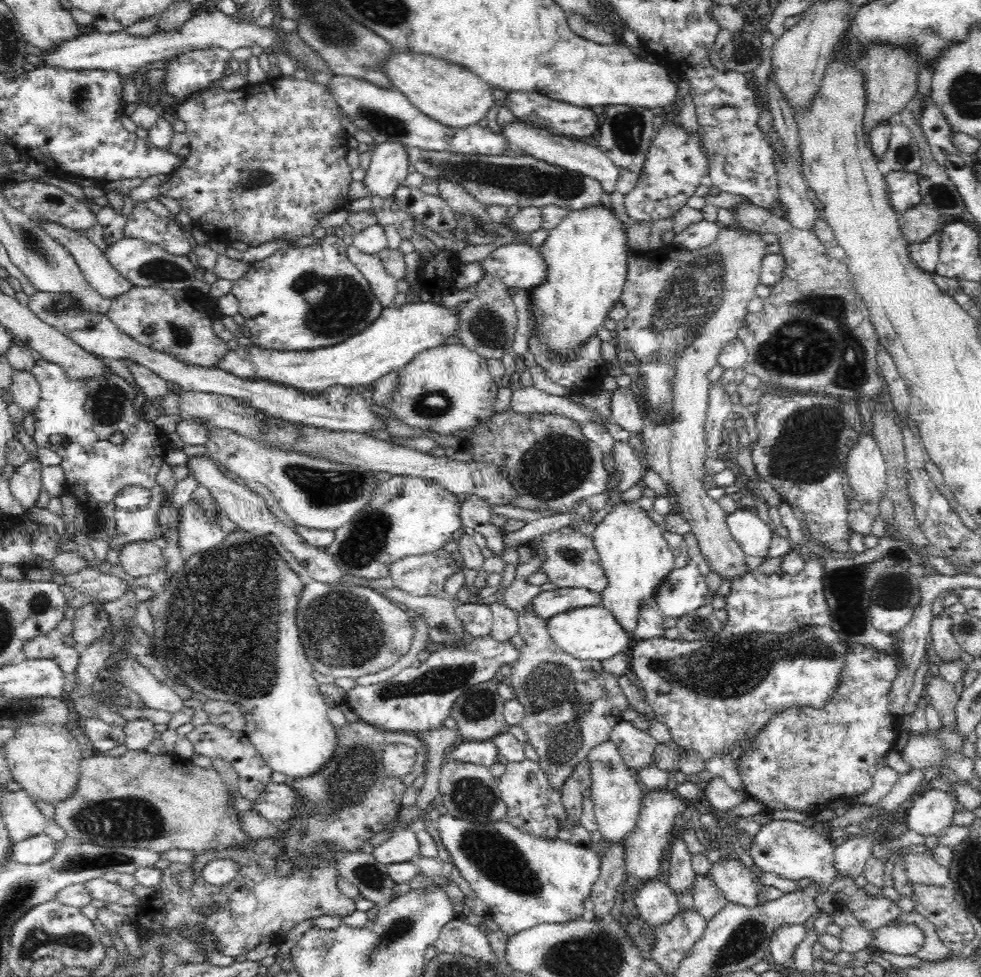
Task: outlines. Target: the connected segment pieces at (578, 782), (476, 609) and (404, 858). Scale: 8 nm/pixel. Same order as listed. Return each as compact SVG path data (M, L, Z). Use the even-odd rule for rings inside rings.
M582 760L576 764L572 775L564 782L560 788L562 804L567 814L567 829L574 830L574 824L579 824L582 816L582 793L592 786L591 764L587 760Z
M469 602L455 608L455 615L462 621L466 634L474 638L489 637L493 628L493 612L488 604Z
M398 829L385 842L373 848L374 858L382 864L398 864L416 861L420 857L420 845L416 833Z

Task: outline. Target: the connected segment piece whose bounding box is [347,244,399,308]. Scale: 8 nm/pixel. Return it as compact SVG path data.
M353 244L347 246L347 255L370 283L372 293L376 295L376 301L382 305L382 308L394 306L394 297L399 293L397 289L398 280L386 272L379 256L364 254Z

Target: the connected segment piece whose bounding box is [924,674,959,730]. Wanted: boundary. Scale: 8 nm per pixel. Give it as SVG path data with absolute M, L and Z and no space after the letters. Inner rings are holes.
M935 675L925 682L924 694L930 696L930 703L937 710L940 722L949 730L956 728L956 713L954 708L959 700L954 686L947 683L943 676Z

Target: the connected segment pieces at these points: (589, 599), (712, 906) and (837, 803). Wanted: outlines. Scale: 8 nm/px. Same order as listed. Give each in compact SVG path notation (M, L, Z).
M558 588L540 591L531 600L533 613L544 620L556 614L583 606L600 605L601 593L585 588Z
M706 874L697 875L692 899L695 910L708 921L714 918L728 903L725 894L717 887L715 881Z
M884 764L876 770L874 774L873 784L871 788L864 794L856 796L854 798L842 798L834 799L834 802L830 803L831 809L836 807L844 807L848 810L850 807L856 805L874 805L878 804L882 798L888 796L894 788L894 784L899 780L901 774L892 769L887 764Z

